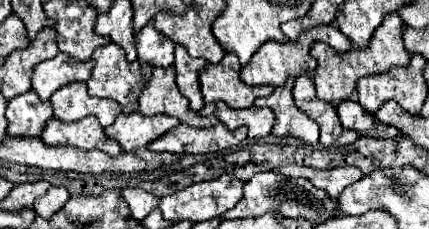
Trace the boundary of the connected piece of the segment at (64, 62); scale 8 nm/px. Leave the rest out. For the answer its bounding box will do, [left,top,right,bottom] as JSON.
[32,53,92,101]

